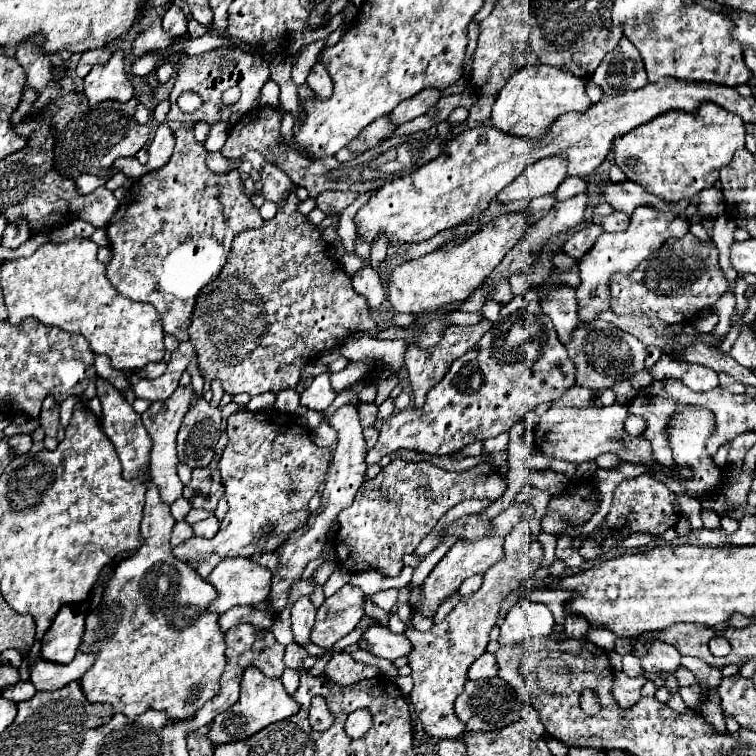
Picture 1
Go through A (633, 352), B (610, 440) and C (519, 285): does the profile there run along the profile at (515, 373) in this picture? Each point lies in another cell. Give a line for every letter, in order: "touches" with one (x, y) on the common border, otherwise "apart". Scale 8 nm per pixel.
A: touches (572, 364)
B: touches (561, 393)
C: touches (524, 292)

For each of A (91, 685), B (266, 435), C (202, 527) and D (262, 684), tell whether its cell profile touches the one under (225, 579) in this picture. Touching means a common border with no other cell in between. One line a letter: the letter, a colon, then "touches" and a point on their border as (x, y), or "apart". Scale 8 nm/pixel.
A: touches (214, 599)
B: touches (226, 559)
C: apart
D: apart

